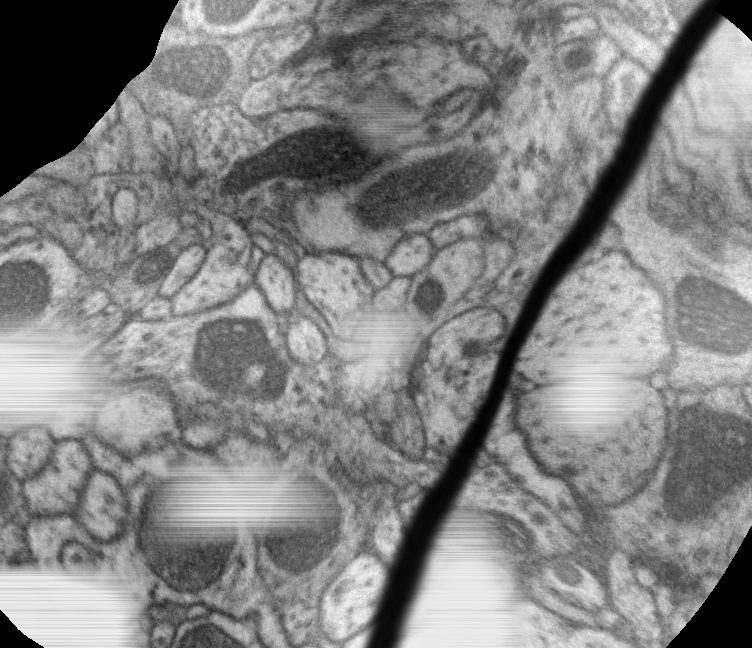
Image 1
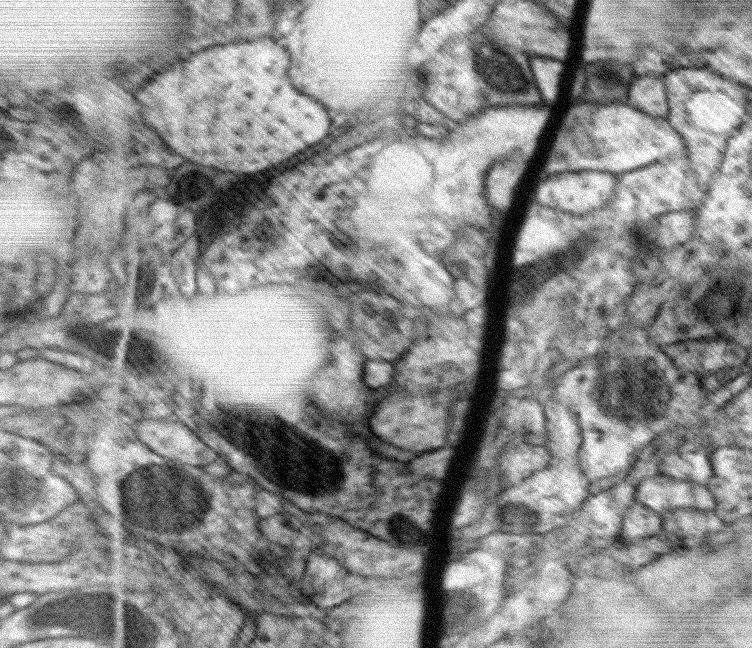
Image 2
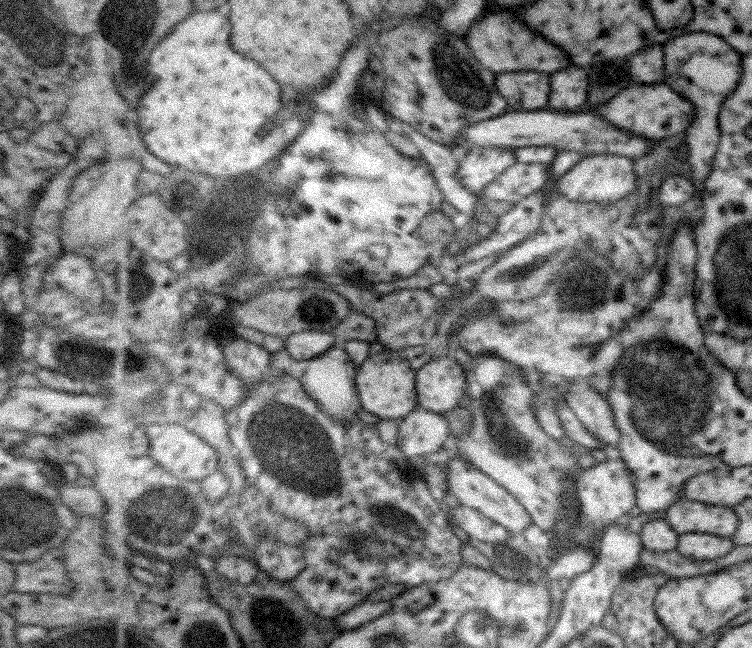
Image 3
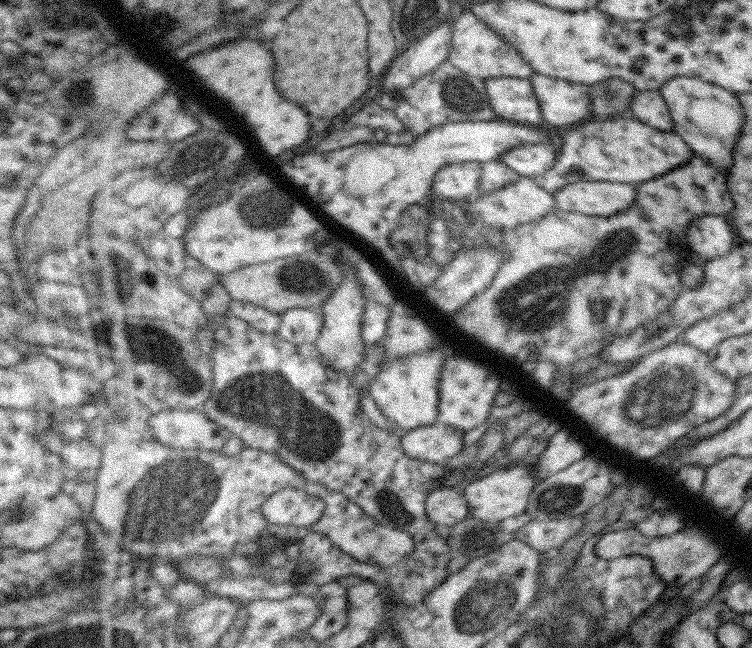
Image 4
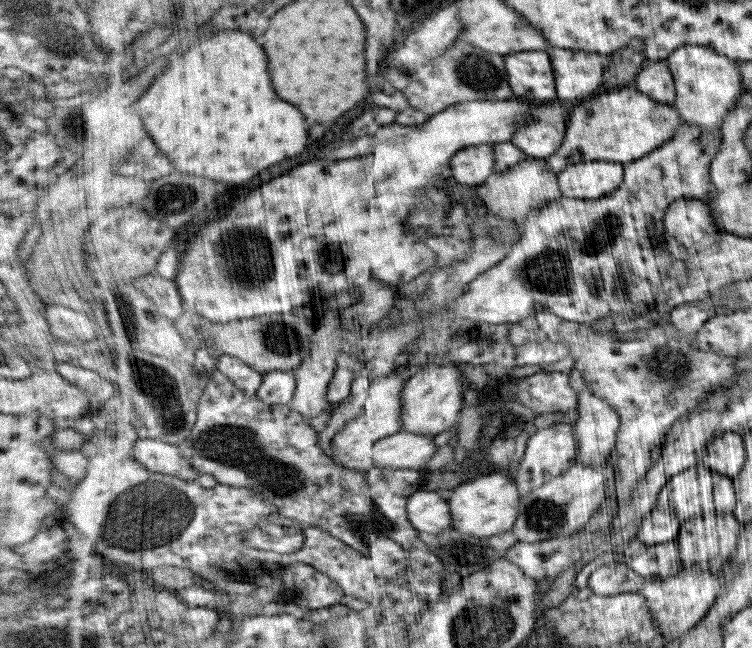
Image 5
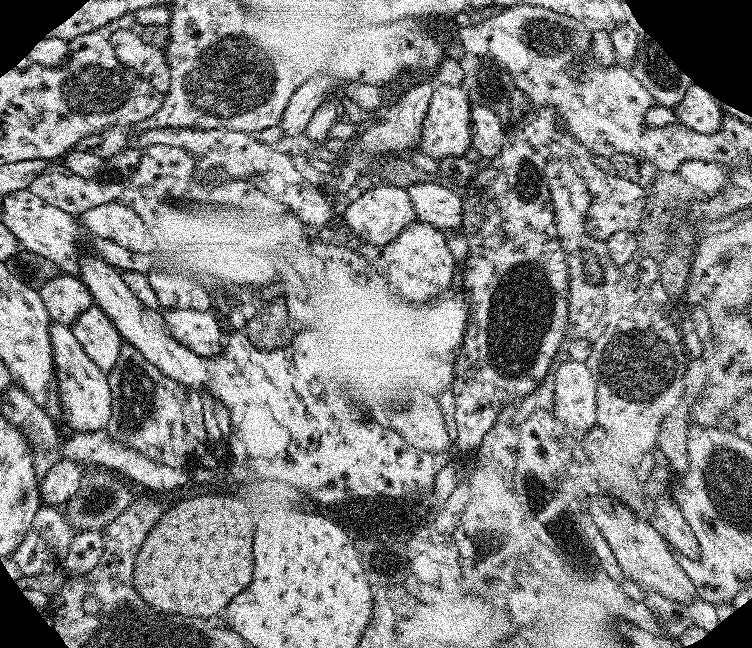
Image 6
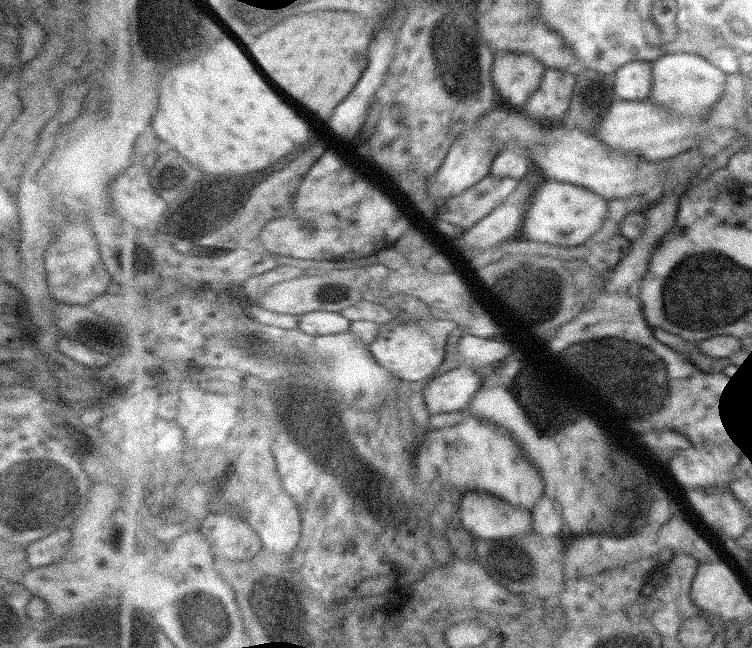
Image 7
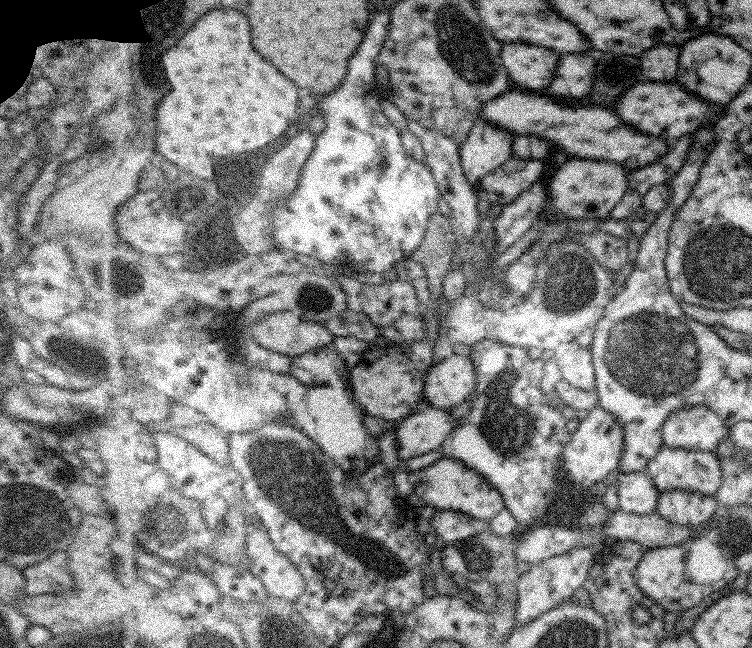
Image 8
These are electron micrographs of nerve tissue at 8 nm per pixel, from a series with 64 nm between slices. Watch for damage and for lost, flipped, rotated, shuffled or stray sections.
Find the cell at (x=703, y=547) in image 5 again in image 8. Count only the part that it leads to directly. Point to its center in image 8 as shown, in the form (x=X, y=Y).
(x=685, y=508)

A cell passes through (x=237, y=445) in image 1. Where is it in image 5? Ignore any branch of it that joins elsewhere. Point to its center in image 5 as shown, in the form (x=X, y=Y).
(x=597, y=430)

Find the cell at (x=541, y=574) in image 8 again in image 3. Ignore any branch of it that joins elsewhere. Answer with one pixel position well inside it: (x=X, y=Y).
(x=586, y=602)

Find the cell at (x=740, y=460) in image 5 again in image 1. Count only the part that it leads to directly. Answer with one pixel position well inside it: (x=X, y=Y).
(x=103, y=513)

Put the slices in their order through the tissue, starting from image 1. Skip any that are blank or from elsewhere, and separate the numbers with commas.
1, 7, 8, 3, 6, 2, 4, 5

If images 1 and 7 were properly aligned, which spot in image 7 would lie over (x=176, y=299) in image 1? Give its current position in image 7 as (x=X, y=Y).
(x=528, y=497)

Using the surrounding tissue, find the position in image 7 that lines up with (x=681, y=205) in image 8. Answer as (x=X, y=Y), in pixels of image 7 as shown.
(x=663, y=236)

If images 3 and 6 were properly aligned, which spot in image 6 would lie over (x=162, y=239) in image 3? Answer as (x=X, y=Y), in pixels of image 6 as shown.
(x=433, y=555)

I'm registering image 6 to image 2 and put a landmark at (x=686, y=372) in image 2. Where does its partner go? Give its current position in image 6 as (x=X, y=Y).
(x=170, y=58)

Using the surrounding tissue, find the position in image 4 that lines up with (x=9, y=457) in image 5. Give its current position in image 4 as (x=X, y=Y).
(x=16, y=452)

